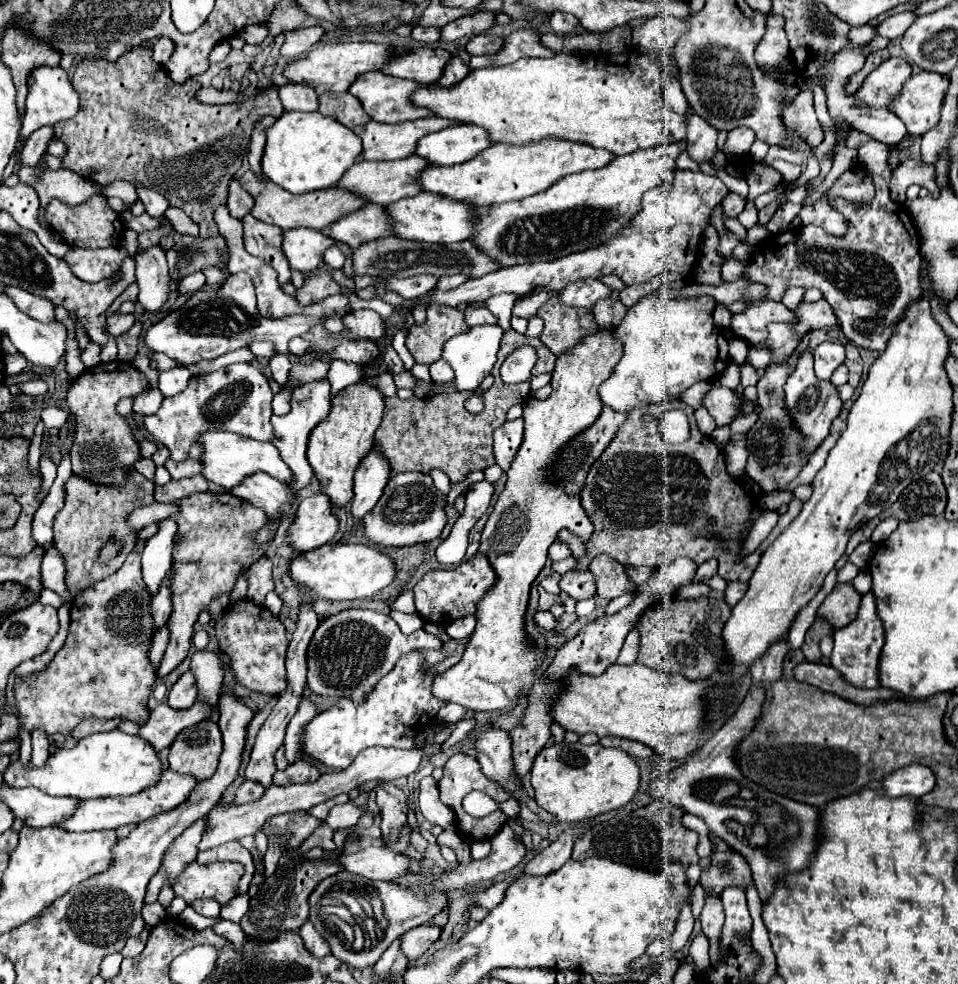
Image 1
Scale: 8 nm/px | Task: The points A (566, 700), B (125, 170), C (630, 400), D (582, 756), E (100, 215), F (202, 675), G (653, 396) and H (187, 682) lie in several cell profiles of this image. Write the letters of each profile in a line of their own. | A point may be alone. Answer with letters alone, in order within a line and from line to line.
A
B
C G
D
E
F
H

